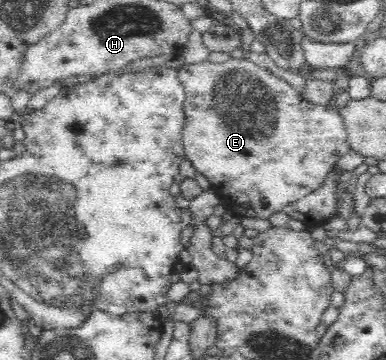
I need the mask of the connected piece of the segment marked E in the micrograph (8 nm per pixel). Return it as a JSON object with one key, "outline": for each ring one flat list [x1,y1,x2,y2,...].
{"outline":[[248,56,245,58,230,58,226,62,210,62,204,60,197,64,184,64,177,70,179,79,185,92,185,101,183,111,185,122,181,128,181,139,185,150,185,158,188,159,192,166,197,170,198,176,204,176,211,183,212,190,221,198,223,207,236,217,242,218,262,218,266,220,274,216,276,212,283,210,285,206,292,204,301,196,308,194,312,189,316,189,325,179,327,172,333,164,336,164,344,154,346,154,352,145,348,139,346,123,341,116,338,105,327,105,312,103,301,96,301,92,293,89,286,81,266,68,260,67,252,62]]}

